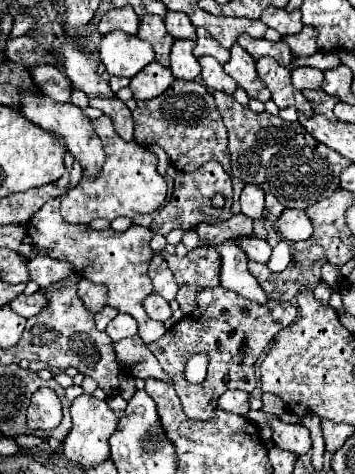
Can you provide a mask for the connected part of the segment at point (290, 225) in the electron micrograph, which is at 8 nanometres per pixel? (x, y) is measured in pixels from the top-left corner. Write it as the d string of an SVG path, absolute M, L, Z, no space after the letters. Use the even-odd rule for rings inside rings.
M284 209L276 227L278 227L278 233L292 243L310 239L314 231L314 227L310 225L310 217L306 217L306 211L302 209Z

